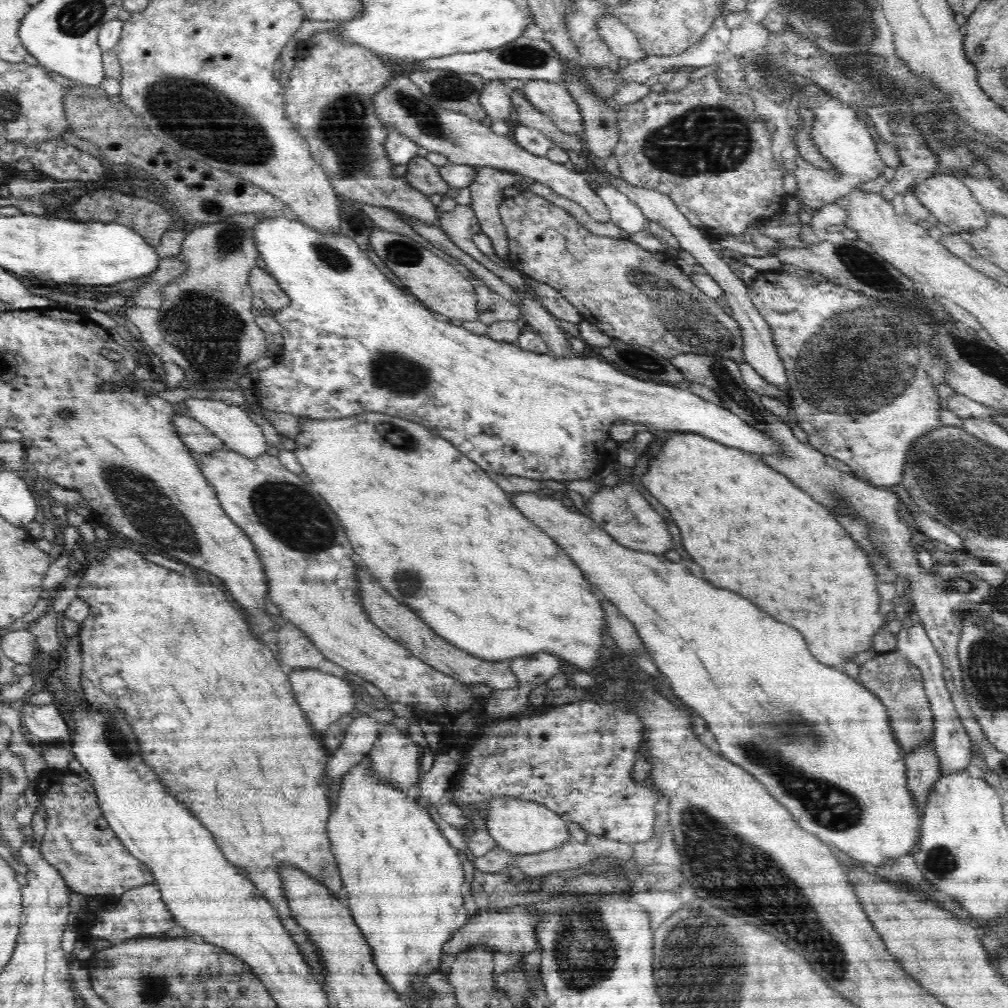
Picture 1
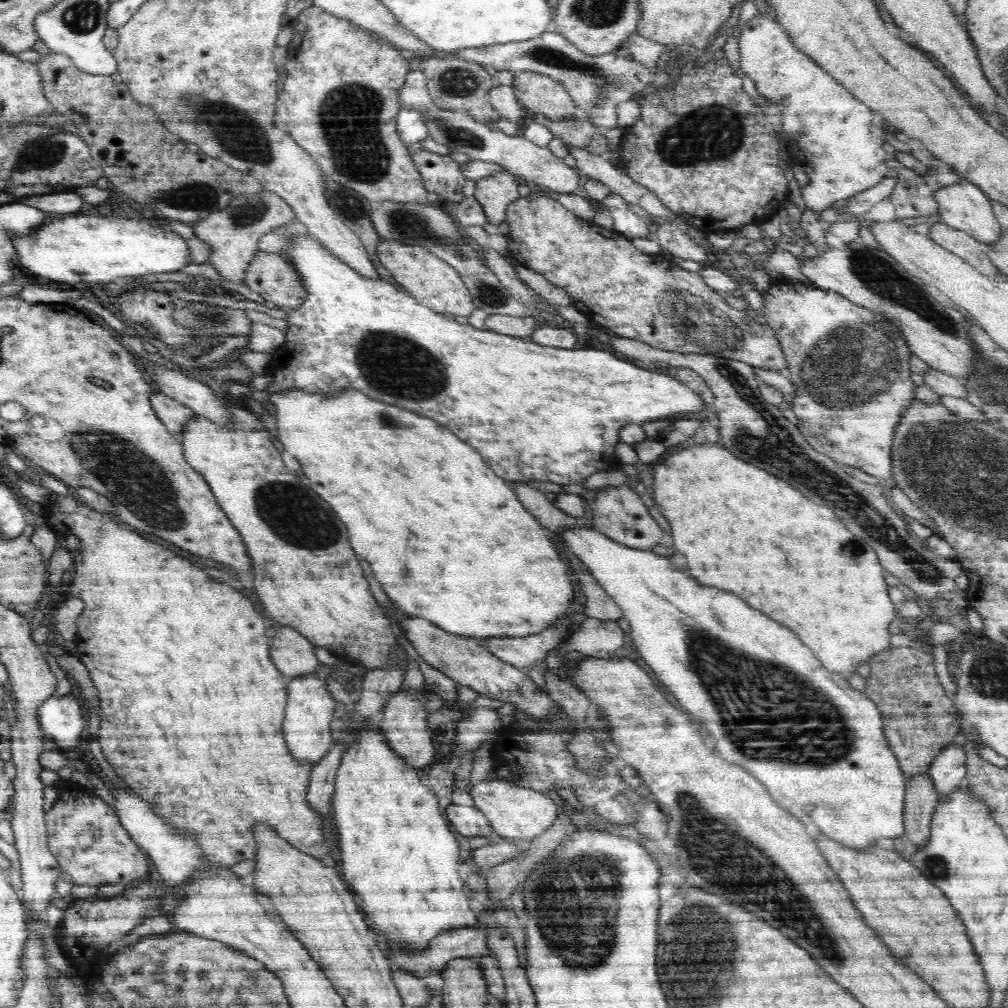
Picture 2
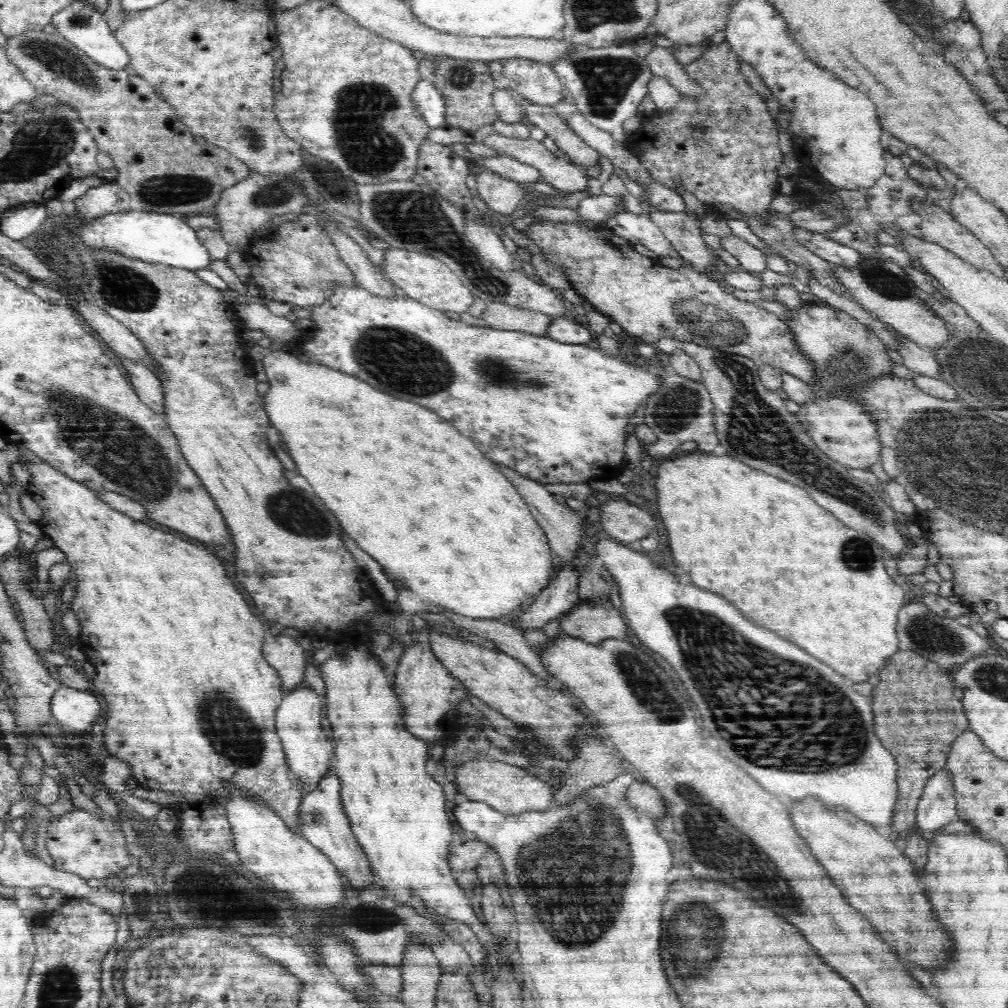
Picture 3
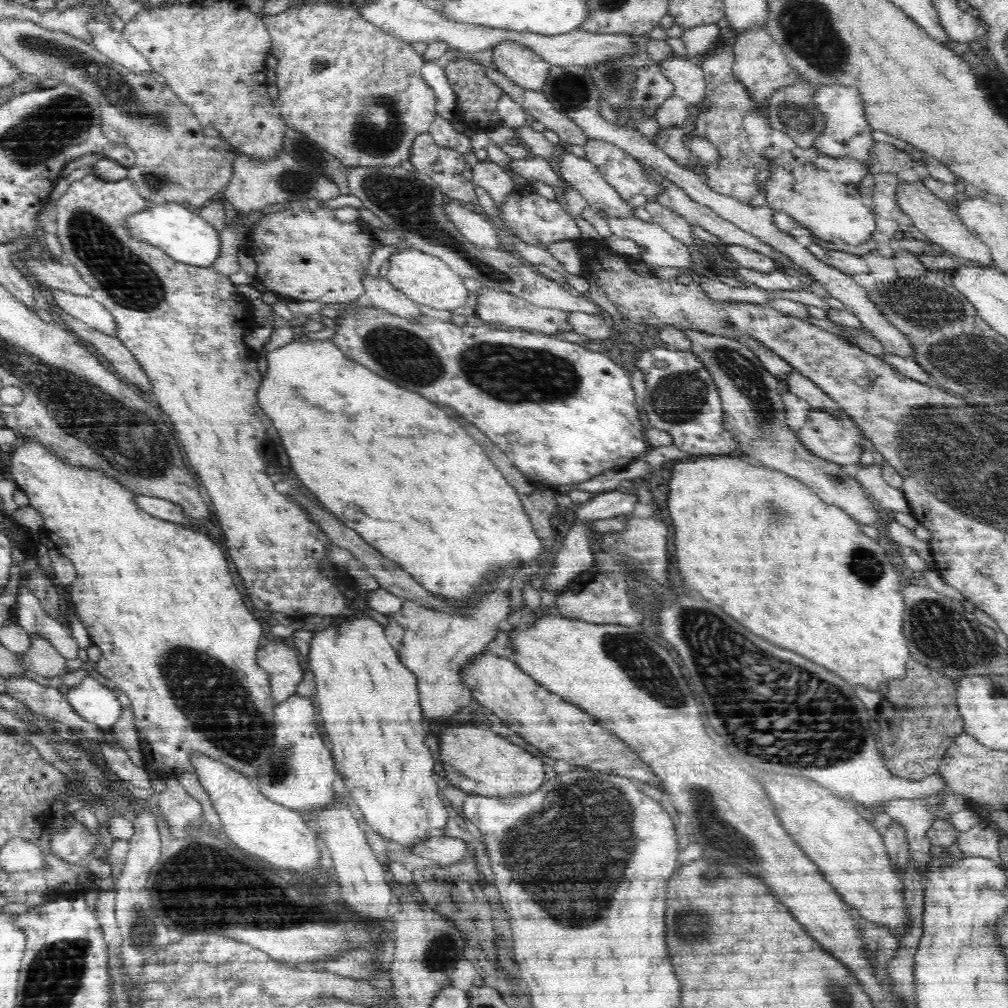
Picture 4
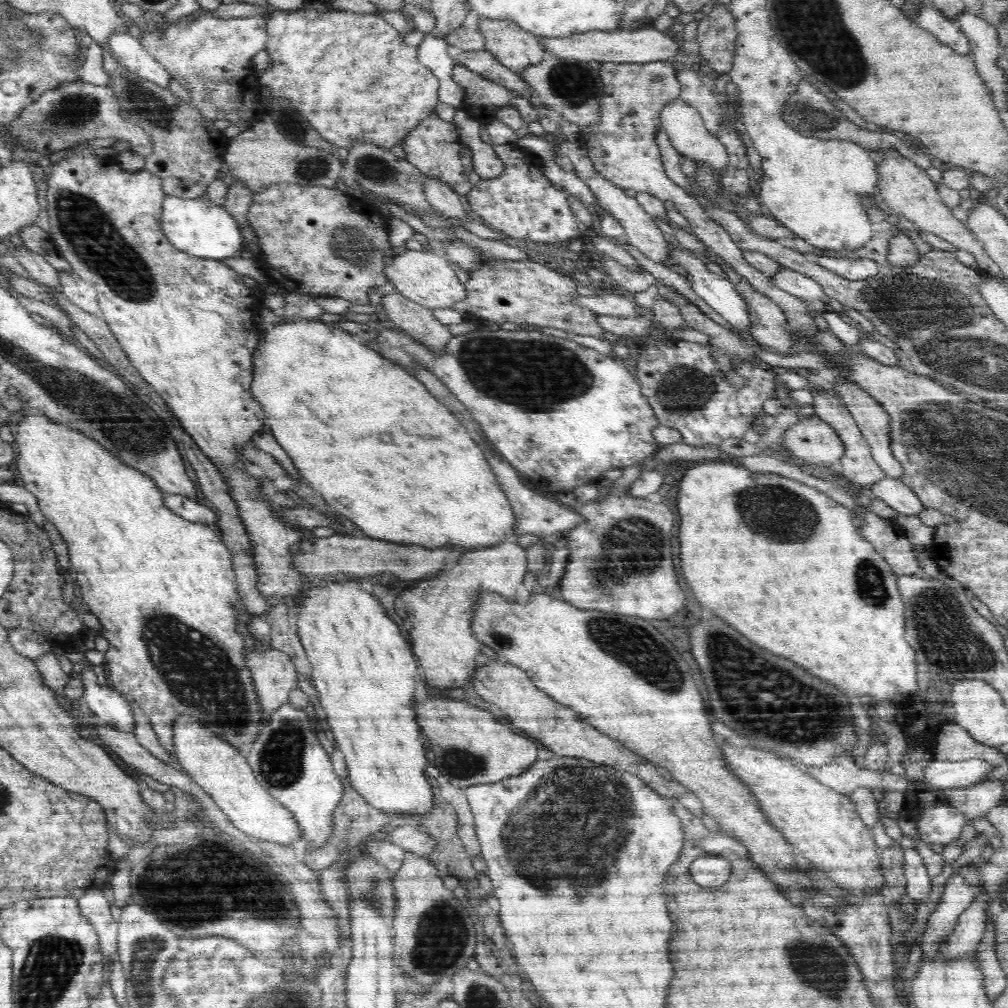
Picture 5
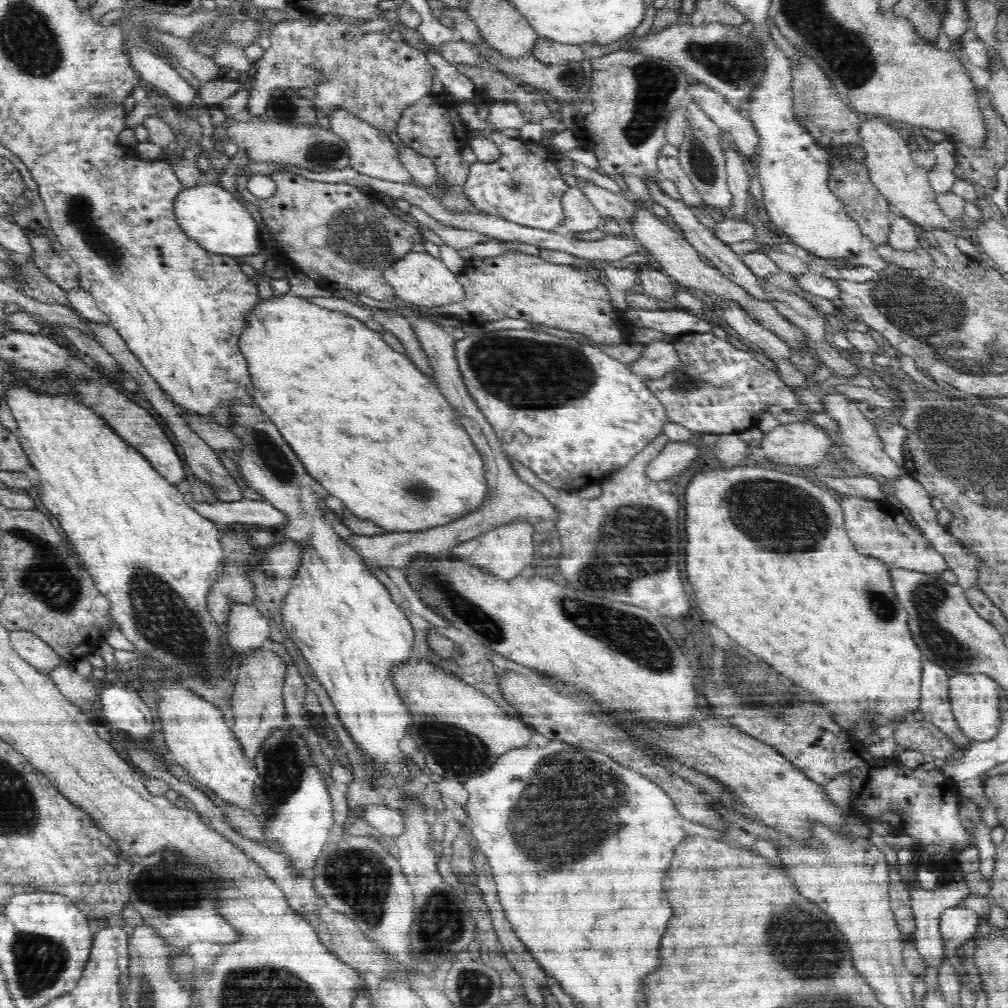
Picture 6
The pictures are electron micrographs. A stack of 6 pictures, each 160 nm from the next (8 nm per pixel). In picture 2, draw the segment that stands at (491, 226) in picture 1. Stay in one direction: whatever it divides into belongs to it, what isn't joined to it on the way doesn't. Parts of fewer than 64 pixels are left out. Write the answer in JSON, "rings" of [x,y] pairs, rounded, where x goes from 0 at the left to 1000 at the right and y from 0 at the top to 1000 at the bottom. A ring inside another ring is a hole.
{"rings":[[[494,171],[484,176],[472,180],[472,190],[470,196],[476,201],[480,207],[484,221],[488,223],[496,223],[501,220],[502,210],[508,200],[514,199],[516,192],[514,191],[515,179],[506,171]]]}

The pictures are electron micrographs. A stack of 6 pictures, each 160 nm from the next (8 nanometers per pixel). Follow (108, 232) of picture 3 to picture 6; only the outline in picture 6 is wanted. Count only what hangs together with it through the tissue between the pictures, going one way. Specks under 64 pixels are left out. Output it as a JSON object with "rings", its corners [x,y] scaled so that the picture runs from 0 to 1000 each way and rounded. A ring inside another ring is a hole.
{"rings":[[[212,183],[188,186],[179,190],[175,196],[173,209],[175,217],[184,226],[188,236],[194,238],[198,244],[212,252],[224,252],[230,255],[254,253],[260,244],[256,236],[256,224],[250,214],[228,190]]]}

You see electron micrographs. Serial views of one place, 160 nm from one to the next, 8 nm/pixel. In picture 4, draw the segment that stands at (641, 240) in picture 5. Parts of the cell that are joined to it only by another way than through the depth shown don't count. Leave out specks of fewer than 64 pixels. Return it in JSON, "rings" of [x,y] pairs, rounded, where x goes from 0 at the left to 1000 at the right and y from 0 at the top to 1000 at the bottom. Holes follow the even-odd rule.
{"rings":[[[563,150],[558,154],[556,165],[558,178],[568,186],[585,204],[600,210],[604,215],[629,215],[630,206],[602,181],[586,159],[573,157]]]}

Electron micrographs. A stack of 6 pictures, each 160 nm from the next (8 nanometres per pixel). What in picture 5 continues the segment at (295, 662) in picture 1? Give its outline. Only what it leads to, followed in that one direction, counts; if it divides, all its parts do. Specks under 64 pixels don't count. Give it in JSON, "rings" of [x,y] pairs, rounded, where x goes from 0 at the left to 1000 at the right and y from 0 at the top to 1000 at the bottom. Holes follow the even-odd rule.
{"rings":[[[257,642],[244,651],[243,660],[251,673],[259,718],[264,719],[287,696],[288,688],[297,684],[292,657],[282,647]]]}

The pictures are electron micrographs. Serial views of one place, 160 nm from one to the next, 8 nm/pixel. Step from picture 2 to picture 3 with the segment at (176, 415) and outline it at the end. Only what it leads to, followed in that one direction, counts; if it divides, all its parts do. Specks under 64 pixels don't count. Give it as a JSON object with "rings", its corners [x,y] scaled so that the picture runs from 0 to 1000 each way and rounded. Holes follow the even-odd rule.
{"rings":[[[122,353],[117,354],[139,397],[147,405],[157,408],[161,412],[163,410],[163,389],[157,373],[149,365],[145,365],[138,359],[131,359],[128,355],[123,355]]]}

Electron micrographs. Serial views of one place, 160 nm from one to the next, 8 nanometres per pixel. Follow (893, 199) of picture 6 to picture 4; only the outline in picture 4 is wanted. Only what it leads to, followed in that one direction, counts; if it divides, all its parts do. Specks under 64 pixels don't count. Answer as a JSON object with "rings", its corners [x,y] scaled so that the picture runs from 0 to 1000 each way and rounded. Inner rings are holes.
{"rings":[[[895,181],[889,188],[890,204],[899,212],[899,219],[908,224],[915,232],[921,235],[926,242],[933,243],[938,250],[964,258],[974,265],[984,265],[985,258],[982,247],[970,234],[962,231],[953,220],[953,216],[942,208],[938,199],[930,196],[921,189],[920,183],[901,183]]]}

